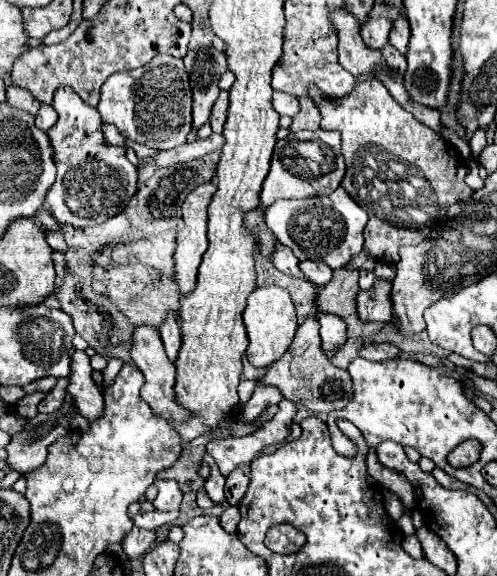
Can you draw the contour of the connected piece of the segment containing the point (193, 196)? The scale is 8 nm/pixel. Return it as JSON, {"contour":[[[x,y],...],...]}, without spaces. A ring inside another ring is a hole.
{"contour":[[[212,182],[200,184],[186,196],[182,204],[184,228],[178,232],[178,246],[174,252],[176,282],[182,294],[188,294],[188,290],[192,290],[192,286],[196,284],[198,266],[202,262],[202,254],[208,248],[206,210],[214,192],[216,192],[216,186]]]}

